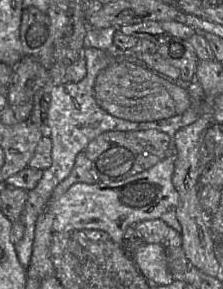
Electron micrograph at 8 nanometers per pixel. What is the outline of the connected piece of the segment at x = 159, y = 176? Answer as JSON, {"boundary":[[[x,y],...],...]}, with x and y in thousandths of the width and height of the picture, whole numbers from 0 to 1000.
{"boundary":[[[785,529],[753,533],[677,585],[565,626],[525,633],[332,637],[256,689],[229,689],[211,720],[238,740],[242,806],[444,796],[475,803],[507,841],[538,848],[561,799],[623,768],[717,758],[803,702],[771,612]]]}

